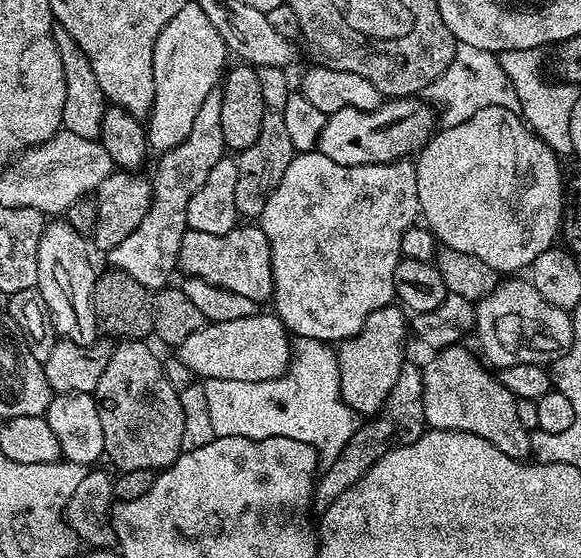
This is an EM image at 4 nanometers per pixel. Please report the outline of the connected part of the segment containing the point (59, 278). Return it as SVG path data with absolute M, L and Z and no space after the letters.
M56 218L45 223L44 233L38 242L38 278L36 287L40 289L42 298L46 298L46 306L50 306L52 321L56 327L56 335L61 340L69 340L74 344L95 344L98 340L98 325L92 309L92 291L96 285L97 273L92 272L92 264L88 261L88 248L84 245L85 237L69 226L64 218Z

